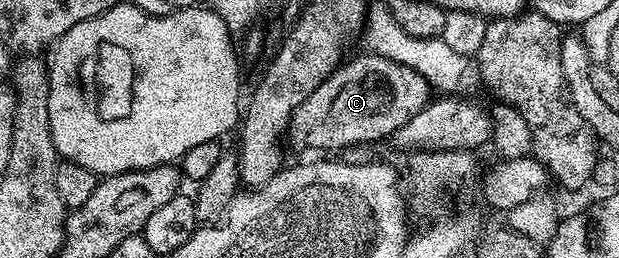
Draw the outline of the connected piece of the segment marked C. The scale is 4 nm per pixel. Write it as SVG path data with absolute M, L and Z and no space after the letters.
M365 54L343 62L301 103L290 122L289 142L314 151L336 151L357 143L389 140L431 102L430 82L419 71L382 55Z

